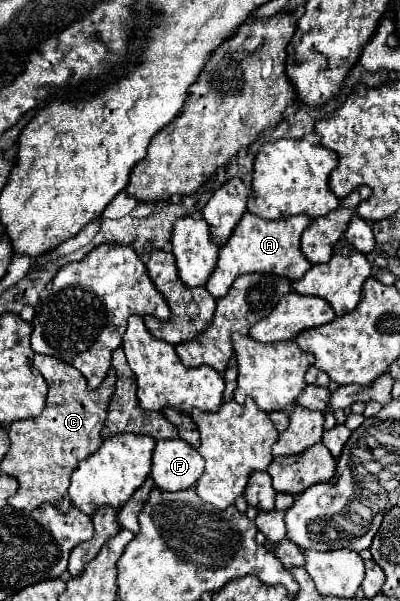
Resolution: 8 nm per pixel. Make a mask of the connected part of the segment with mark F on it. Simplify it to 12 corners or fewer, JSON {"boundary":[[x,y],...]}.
{"boundary":[[158,440],[152,452],[156,488],[186,490],[204,472],[188,442]]}

